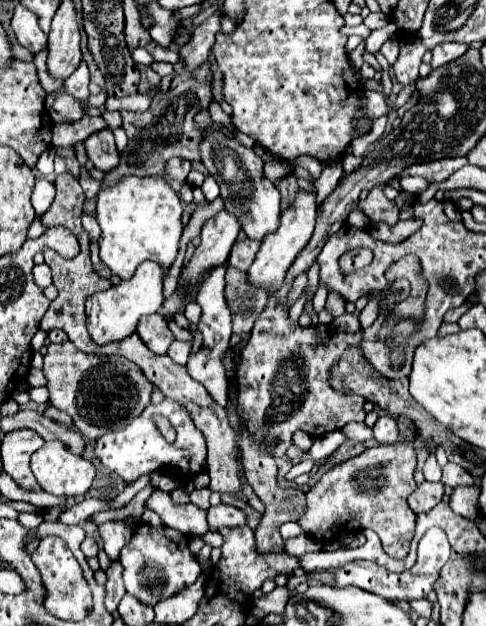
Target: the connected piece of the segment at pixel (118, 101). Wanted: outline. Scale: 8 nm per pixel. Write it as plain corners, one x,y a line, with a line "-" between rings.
138,92
128,98
106,98
106,110
134,110
144,112
152,102
152,92

